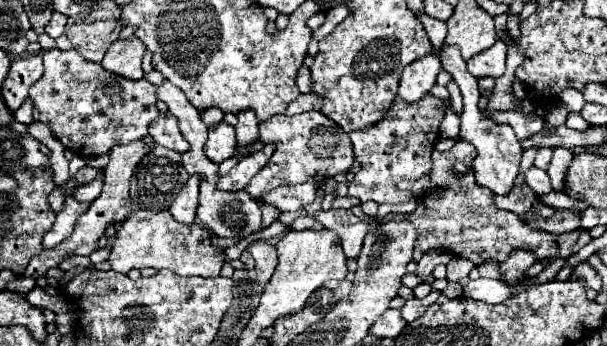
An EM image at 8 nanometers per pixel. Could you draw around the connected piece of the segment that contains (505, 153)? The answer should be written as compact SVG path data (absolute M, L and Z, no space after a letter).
M442 47L442 67L452 75L452 79L458 83L460 93L464 97L462 107L462 123L460 123L460 137L468 143L472 143L478 151L478 157L472 161L472 169L476 173L476 181L482 187L488 187L496 195L508 195L514 183L514 177L518 175L518 165L522 157L522 148L512 127L508 124L499 124L491 119L484 119L482 111L478 109L478 81L466 71L466 61L460 57L458 47Z

